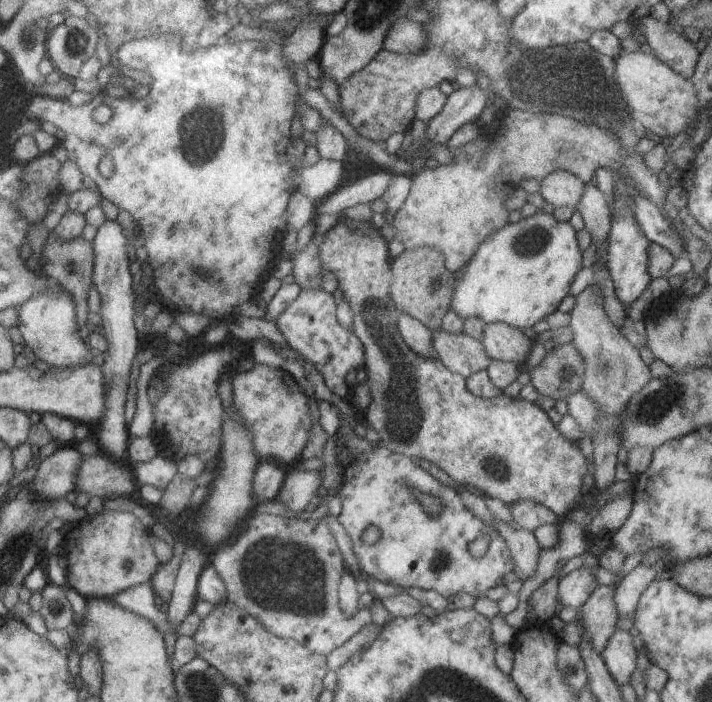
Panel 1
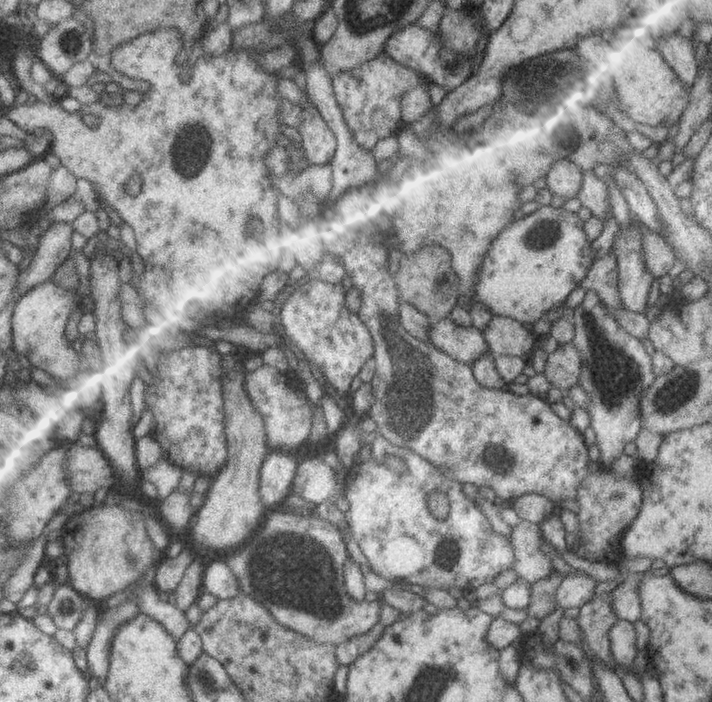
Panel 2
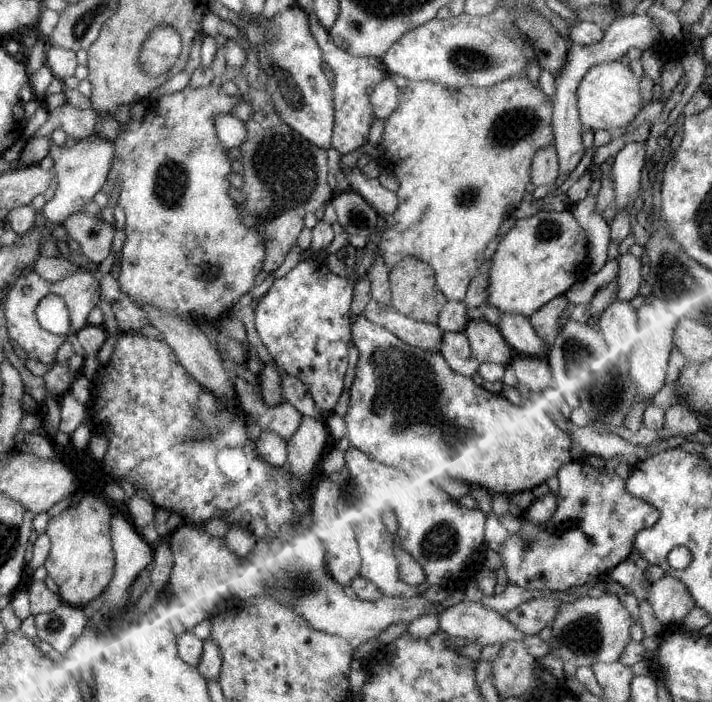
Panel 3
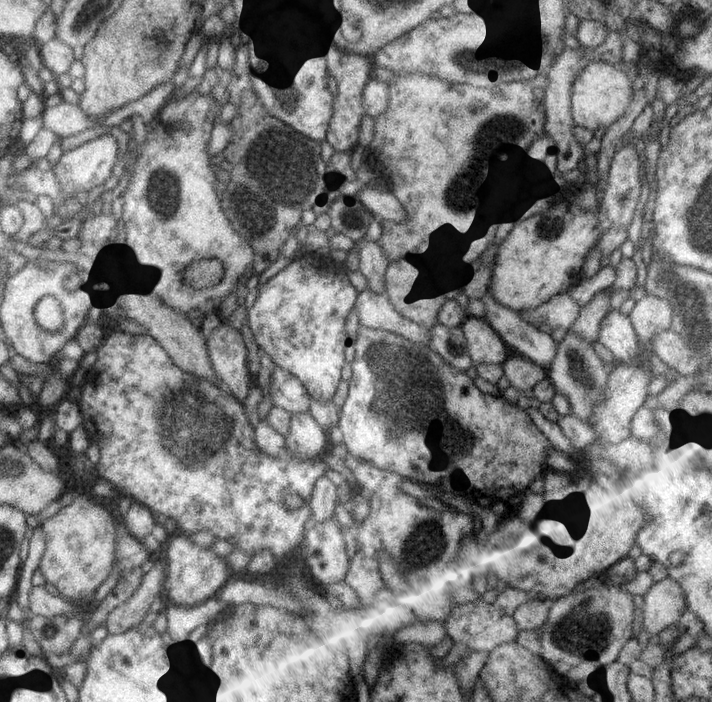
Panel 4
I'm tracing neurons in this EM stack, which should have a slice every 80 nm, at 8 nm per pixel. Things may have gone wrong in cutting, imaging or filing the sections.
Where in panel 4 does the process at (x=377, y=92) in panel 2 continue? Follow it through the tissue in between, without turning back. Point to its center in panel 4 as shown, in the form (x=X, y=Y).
(x=353, y=73)

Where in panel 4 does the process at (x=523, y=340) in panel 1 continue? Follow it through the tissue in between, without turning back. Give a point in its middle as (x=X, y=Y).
(x=484, y=345)

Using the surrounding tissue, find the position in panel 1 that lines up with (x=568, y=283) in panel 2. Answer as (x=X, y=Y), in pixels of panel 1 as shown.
(x=561, y=287)

